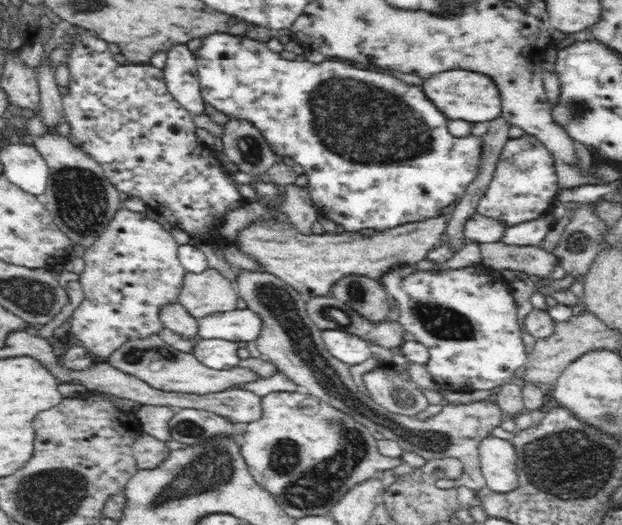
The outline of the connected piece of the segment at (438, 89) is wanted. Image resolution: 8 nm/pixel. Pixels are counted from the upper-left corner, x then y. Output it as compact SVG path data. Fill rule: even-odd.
M444 71L424 81L422 91L430 95L430 101L448 119L464 119L470 124L475 124L492 122L501 115L501 92L488 75L480 75L474 71Z

